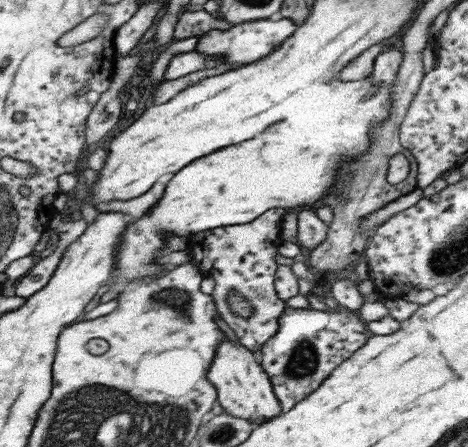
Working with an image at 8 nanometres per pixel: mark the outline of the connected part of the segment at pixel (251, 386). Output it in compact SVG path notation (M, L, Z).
M227 337L222 340L218 348L218 354L215 355L214 363L211 365L209 379L218 389L218 402L221 409L231 414L231 416L245 418L245 420L249 420L251 424L258 427L283 414L282 405L274 392L274 384L270 374L263 368L260 356L240 342L235 344L233 340L229 340Z

